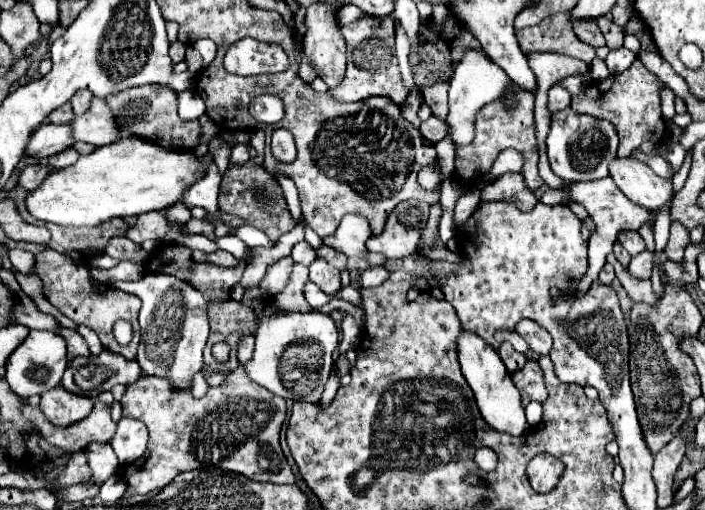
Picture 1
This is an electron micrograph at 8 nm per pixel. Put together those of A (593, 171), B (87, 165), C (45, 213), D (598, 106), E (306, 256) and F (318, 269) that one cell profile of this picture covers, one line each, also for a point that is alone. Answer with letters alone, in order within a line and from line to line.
A
B C
D
E
F

